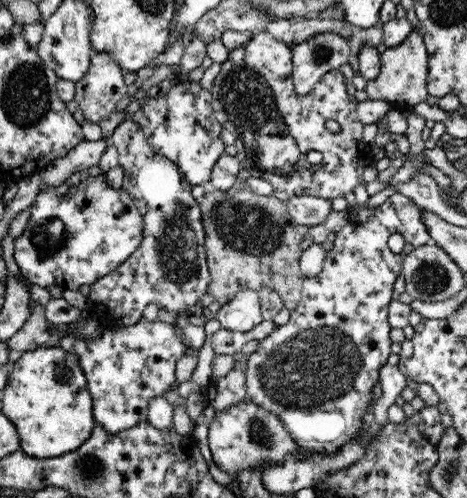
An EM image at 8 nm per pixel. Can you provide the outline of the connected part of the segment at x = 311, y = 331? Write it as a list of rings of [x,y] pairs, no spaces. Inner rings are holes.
[[[394,193],[380,207],[352,211],[348,224],[335,233],[322,272],[312,278],[305,277],[302,300],[291,310],[289,321],[276,326],[274,332],[259,341],[256,352],[248,356],[247,398],[278,416],[294,444],[298,445],[297,460],[333,457],[346,443],[354,442],[355,434],[368,423],[373,403],[372,388],[378,384],[380,367],[388,363],[391,353],[388,315],[394,281],[401,274],[404,255],[432,242],[421,220],[421,210],[411,198]],[[395,232],[405,238],[404,249],[398,254],[390,251],[386,243],[388,236]]]

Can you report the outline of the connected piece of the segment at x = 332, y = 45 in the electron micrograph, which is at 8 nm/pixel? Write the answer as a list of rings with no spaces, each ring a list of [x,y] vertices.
[[[324,32],[311,36],[301,44],[290,46],[293,55],[292,83],[296,96],[306,96],[313,90],[313,86],[328,72],[339,70],[340,66],[350,60],[350,46],[348,40],[334,32]]]

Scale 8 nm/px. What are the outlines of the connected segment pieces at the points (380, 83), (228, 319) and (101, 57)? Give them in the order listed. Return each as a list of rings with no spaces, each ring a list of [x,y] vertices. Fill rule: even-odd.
[[[416,29],[410,32],[407,40],[400,46],[387,49],[380,56],[380,74],[367,81],[365,91],[370,100],[383,100],[390,104],[391,108],[412,109],[415,104],[428,98],[427,76],[429,73],[428,52],[423,42],[423,36]]]
[[[242,290],[230,302],[223,304],[217,313],[222,328],[248,332],[263,321],[258,291]]]
[[[107,52],[93,54],[86,76],[76,82],[73,98],[84,120],[100,124],[113,114],[116,104],[128,92],[125,73]]]

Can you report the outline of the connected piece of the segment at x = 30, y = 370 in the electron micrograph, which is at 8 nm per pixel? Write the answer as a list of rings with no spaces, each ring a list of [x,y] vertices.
[[[38,347],[15,355],[2,390],[1,412],[14,423],[26,455],[38,459],[63,456],[90,438],[96,422],[87,386],[78,357],[64,348]]]

